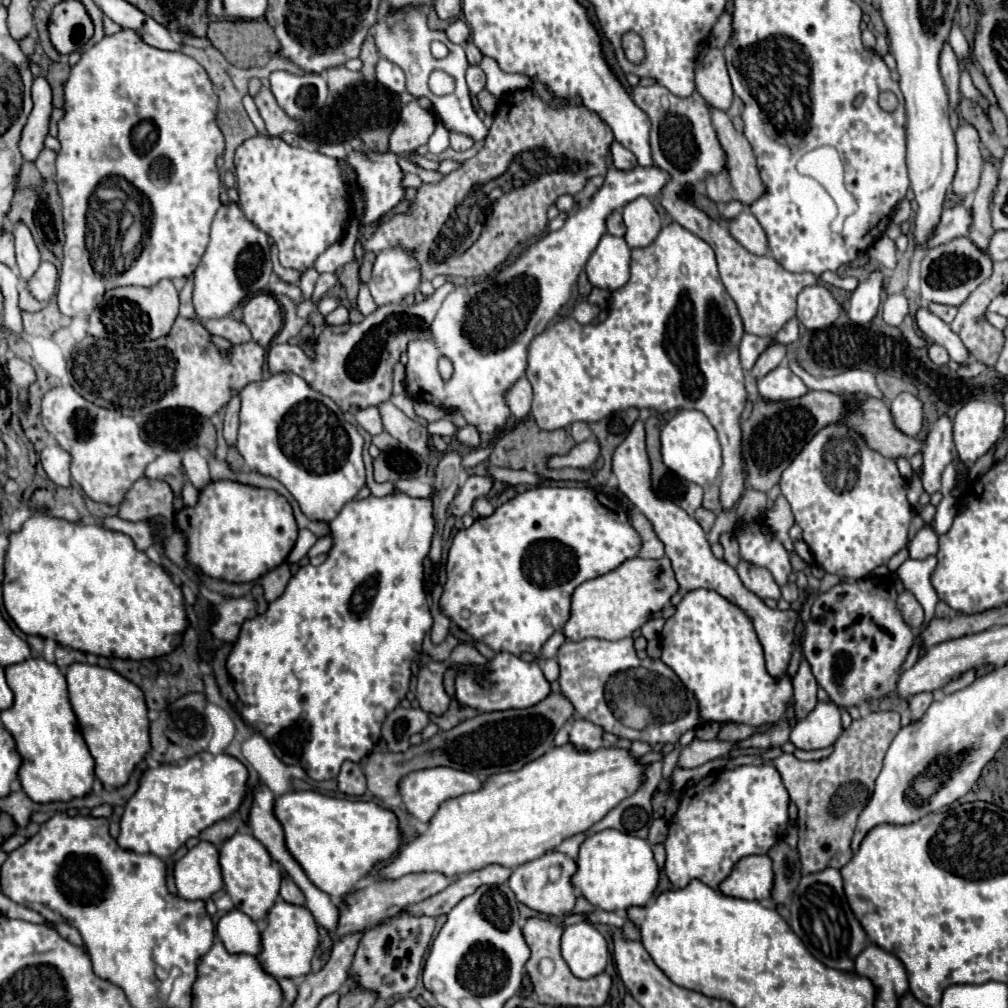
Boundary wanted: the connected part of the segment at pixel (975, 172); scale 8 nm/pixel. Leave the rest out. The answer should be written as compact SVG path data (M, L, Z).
M960 124L956 130L956 146L958 146L958 170L952 182L952 190L958 198L966 198L978 188L984 164L976 128L972 128L970 124Z

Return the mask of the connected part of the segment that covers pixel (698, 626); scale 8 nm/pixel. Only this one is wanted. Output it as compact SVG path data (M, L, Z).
M704 588L688 592L688 596L684 596L682 602L676 606L676 614L666 620L660 634L660 644L662 662L676 672L676 676L688 690L694 692L700 704L700 718L704 722L736 722L760 726L766 722L778 722L784 716L786 702L790 702L792 698L790 678L784 676L776 682L772 680L772 676L768 676L762 646L750 616L746 616L742 608L738 608L718 592Z

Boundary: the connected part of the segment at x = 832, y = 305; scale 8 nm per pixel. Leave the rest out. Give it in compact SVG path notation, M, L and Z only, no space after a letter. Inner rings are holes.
M822 284L804 288L798 296L796 316L808 330L818 330L834 324L840 312L842 312L842 306Z

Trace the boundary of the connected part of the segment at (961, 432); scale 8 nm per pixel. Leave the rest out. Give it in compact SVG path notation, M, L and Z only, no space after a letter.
M972 400L954 418L954 444L964 464L976 462L998 440L1004 426L1004 408L994 402Z

